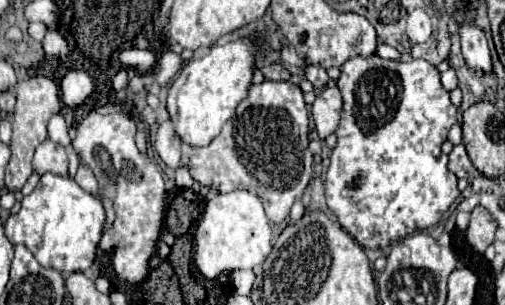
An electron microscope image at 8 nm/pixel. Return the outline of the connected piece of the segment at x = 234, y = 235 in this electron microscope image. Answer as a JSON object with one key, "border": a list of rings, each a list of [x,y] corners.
{"border":[[[246,190],[218,194],[208,200],[204,214],[196,226],[196,254],[194,264],[208,280],[224,270],[254,270],[264,262],[272,250],[272,228],[264,214],[262,200]]]}

